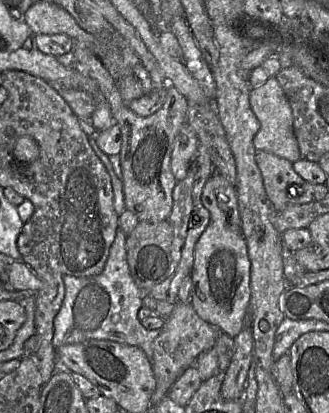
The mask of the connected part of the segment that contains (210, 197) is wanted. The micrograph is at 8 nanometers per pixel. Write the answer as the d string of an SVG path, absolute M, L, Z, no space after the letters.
M211 177L203 188L201 202L210 213L210 221L195 245L189 302L203 320L234 338L245 327L245 316L249 312L251 262L241 231L232 228L219 207Z

